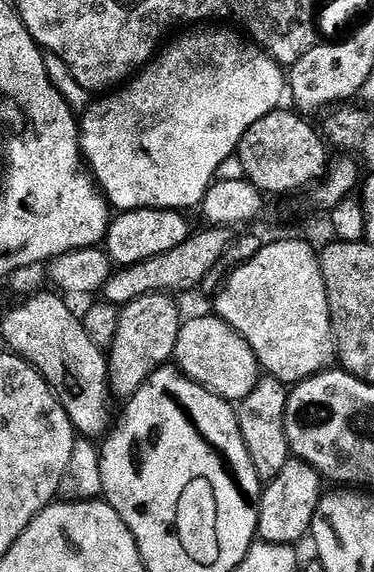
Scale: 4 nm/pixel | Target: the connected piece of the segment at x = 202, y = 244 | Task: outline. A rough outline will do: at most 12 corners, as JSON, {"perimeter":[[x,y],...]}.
{"perimeter":[[207,226],[176,249],[115,270],[105,302],[197,288],[234,239]]}

